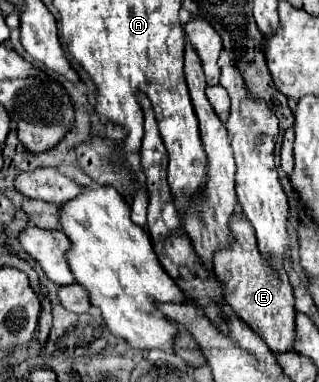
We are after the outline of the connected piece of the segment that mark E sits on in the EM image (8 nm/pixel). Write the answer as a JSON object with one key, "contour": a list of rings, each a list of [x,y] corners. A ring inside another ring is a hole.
{"contour":[[[237,211],[231,217],[231,229],[237,237],[233,249],[221,249],[213,257],[213,273],[223,285],[223,301],[253,329],[257,331],[269,349],[279,355],[293,351],[295,343],[295,307],[293,307],[293,289],[289,285],[287,273],[283,269],[271,269],[271,263],[265,261],[257,249],[255,231],[249,221]]]}

